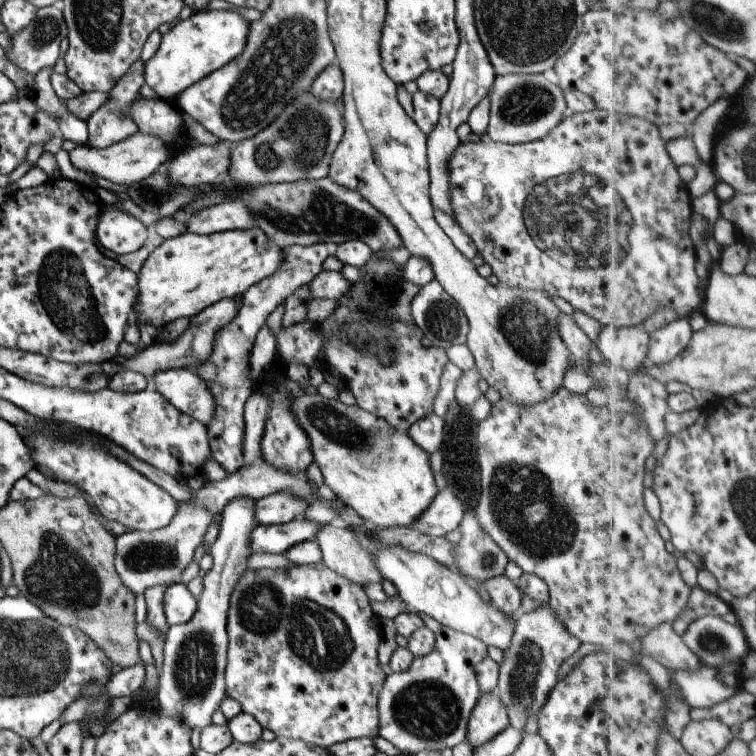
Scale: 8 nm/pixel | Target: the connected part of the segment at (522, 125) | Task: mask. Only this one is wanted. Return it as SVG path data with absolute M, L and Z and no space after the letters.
M506 74L497 76L488 94L490 98L490 114L487 137L497 143L524 144L546 138L560 122L564 111L568 108L563 89L545 78L544 74Z

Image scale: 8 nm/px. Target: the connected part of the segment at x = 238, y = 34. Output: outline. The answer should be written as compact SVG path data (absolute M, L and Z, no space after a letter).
M199 10L162 35L158 50L145 62L145 83L158 98L175 103L186 88L234 60L246 46L249 22L234 10Z

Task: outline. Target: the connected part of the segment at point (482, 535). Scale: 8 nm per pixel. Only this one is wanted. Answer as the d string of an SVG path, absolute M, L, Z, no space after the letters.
M473 512L464 513L460 521L462 539L456 545L454 568L466 578L488 580L504 575L508 557L500 547L480 528Z

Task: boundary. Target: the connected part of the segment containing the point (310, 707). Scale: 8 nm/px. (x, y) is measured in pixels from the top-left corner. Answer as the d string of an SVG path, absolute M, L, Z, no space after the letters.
M324 563L305 564L293 568L246 570L240 580L234 586L234 592L230 597L230 610L228 610L227 665L225 668L225 687L227 696L240 704L245 713L252 714L260 723L260 726L272 730L276 736L304 740L308 744L328 749L333 744L357 738L373 738L379 734L379 712L377 702L387 674L380 666L378 660L378 647L381 641L380 618L372 612L368 596L361 584L354 584L346 580L344 576L336 574Z

